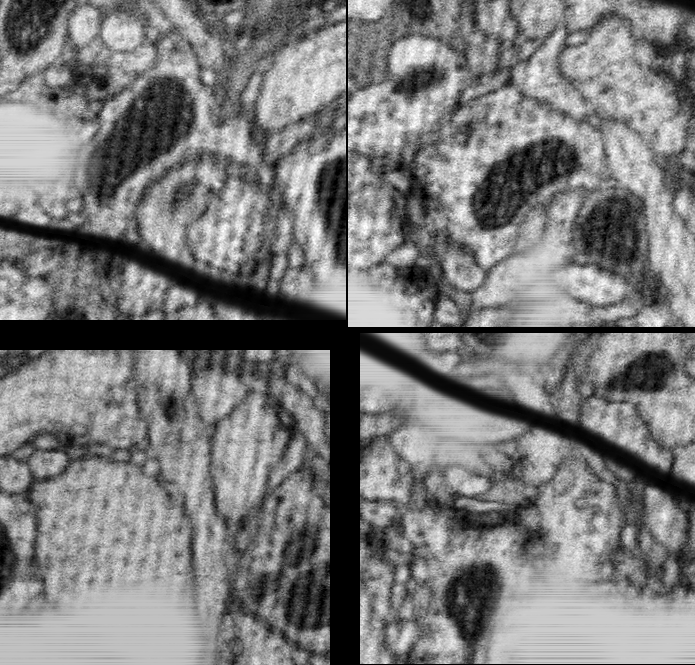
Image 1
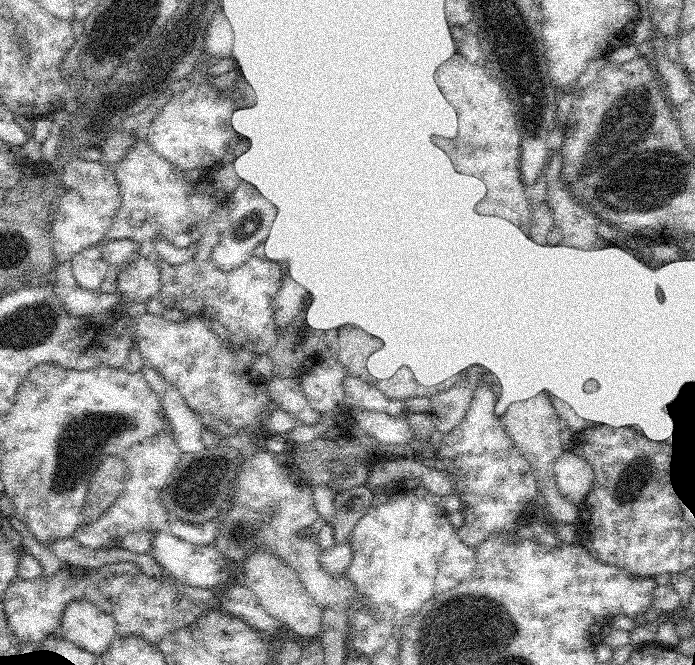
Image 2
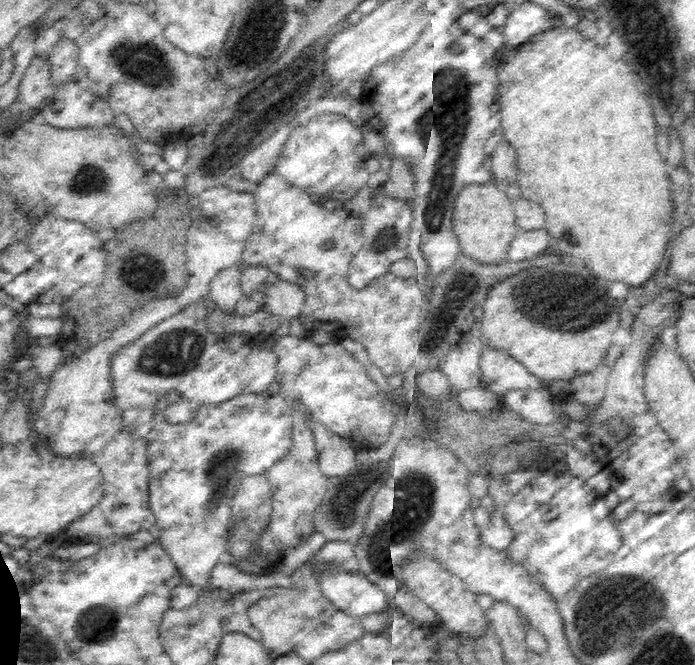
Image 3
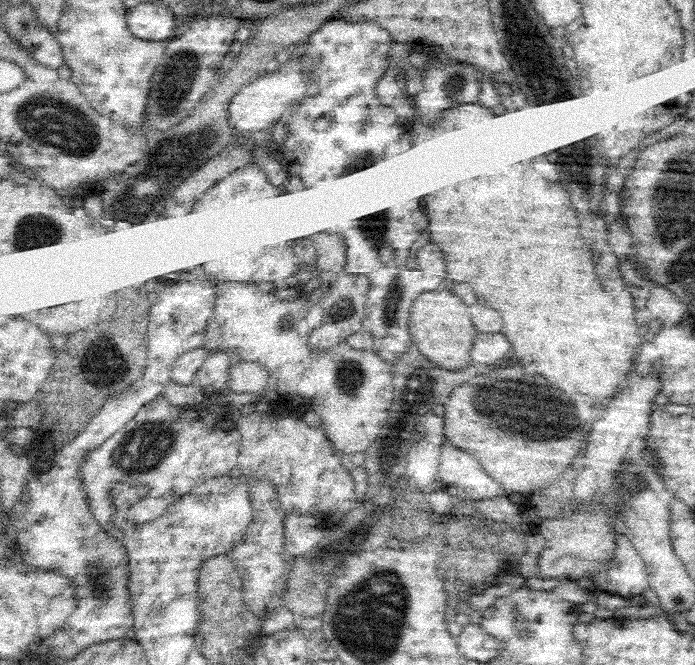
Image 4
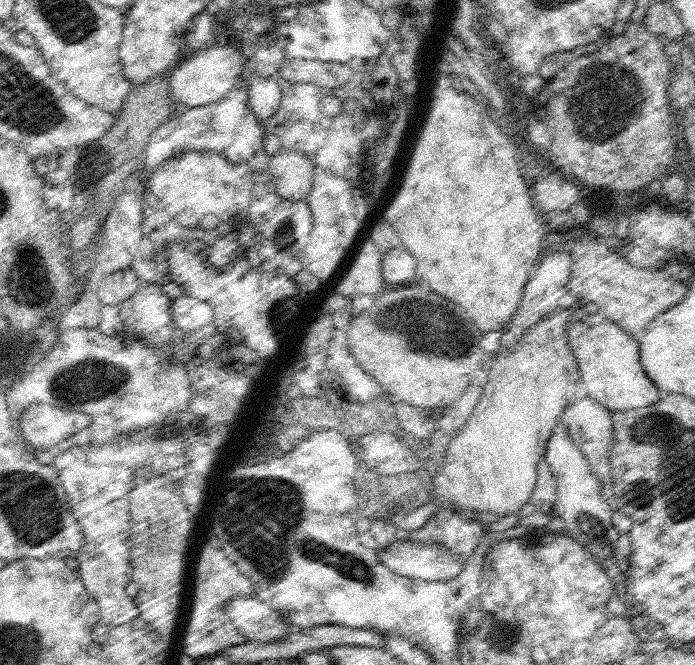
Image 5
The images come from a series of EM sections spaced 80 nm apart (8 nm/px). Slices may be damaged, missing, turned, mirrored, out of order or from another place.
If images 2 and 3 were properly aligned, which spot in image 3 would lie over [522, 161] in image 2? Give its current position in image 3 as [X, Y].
[656, 138]

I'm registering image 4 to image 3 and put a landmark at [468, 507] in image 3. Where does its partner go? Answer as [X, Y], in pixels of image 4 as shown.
[438, 624]

